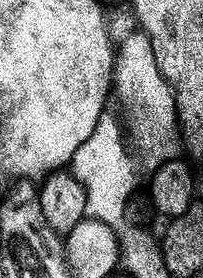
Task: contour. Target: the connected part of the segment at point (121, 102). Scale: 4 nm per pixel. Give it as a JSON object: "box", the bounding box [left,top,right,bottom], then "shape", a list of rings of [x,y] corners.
{"box":[71,31,179,227],"shape":[[[134,31],[125,42],[120,42],[113,66],[113,88],[102,113],[96,114],[95,131],[87,135],[87,143],[75,151],[71,172],[86,191],[86,214],[95,220],[117,227],[125,221],[125,204],[132,193],[138,192],[153,176],[164,161],[170,160],[179,149],[177,108],[173,102],[173,90],[161,74],[161,68],[153,54],[146,33]]]}

